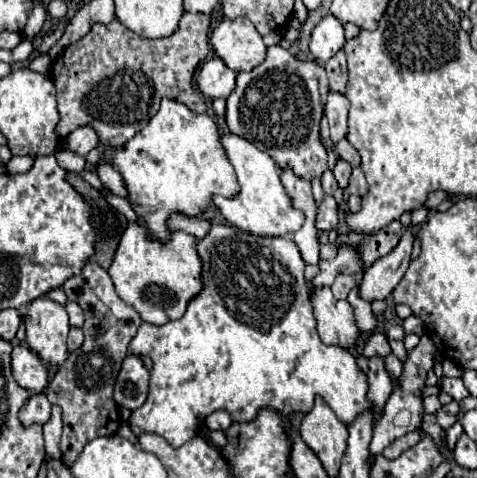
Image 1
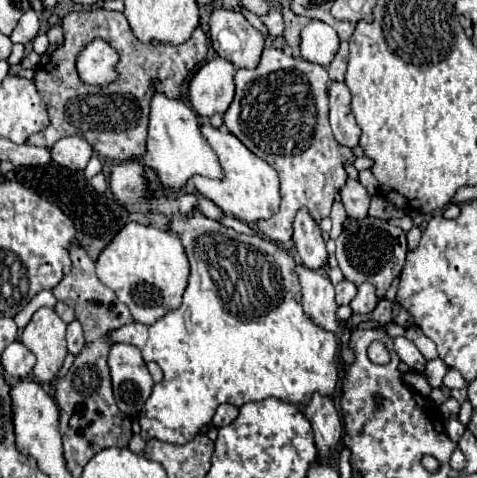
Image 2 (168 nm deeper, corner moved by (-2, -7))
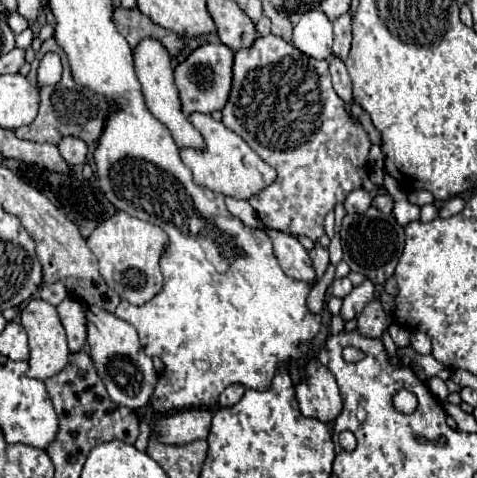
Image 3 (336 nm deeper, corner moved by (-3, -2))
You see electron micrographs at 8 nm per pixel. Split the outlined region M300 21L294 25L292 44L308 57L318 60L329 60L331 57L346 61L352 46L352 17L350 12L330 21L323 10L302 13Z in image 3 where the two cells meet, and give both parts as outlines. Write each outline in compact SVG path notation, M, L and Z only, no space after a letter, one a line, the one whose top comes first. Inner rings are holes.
M320 9L302 13L300 18L294 25L292 44L313 59L331 59L334 43L332 21Z
M350 12L332 22L334 29L334 43L332 43L332 56L346 61L352 46L352 17Z

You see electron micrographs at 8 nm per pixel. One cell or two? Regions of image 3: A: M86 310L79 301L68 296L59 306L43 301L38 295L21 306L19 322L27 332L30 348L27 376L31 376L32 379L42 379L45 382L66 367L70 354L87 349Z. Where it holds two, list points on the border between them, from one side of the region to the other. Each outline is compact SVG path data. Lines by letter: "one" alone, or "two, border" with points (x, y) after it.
A: two, border (56, 306), (55, 308), (65, 331), (67, 348), (70, 353)

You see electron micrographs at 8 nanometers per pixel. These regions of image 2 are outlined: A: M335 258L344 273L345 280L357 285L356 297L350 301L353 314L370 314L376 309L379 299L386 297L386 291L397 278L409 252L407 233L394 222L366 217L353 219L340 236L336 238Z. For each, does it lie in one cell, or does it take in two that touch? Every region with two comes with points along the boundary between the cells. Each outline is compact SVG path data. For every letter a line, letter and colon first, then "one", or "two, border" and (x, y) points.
A: two, border (357, 285), (363, 281), (368, 281), (375, 288), (374, 292), (379, 298)

